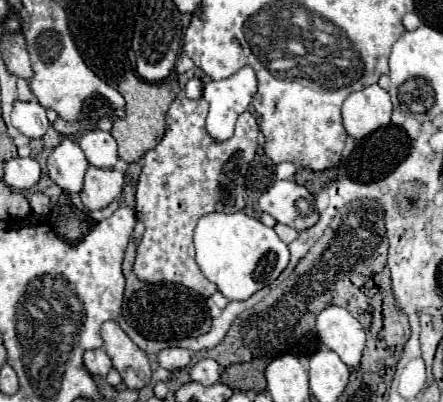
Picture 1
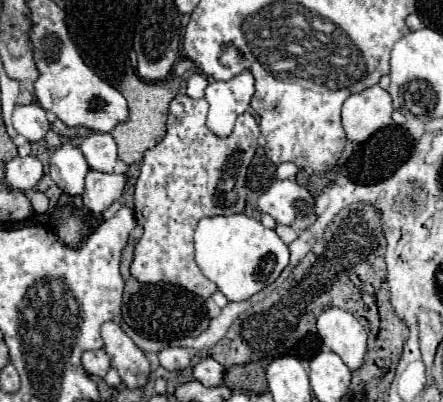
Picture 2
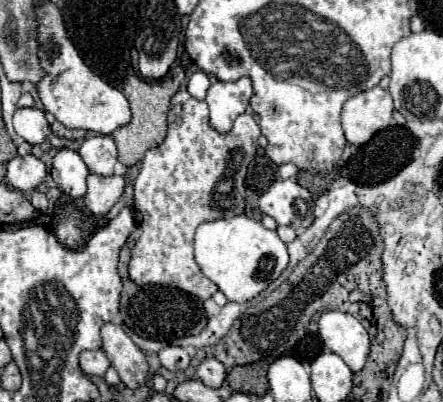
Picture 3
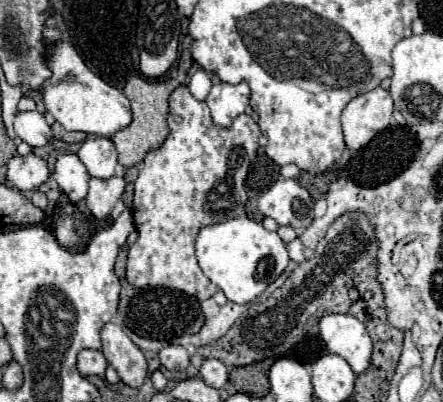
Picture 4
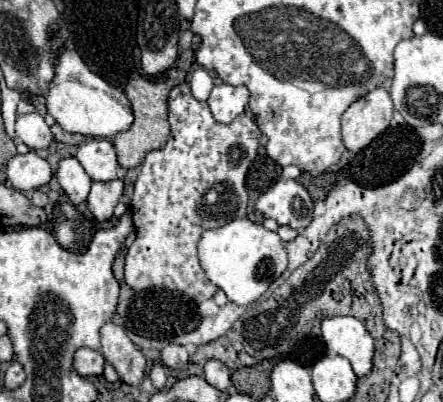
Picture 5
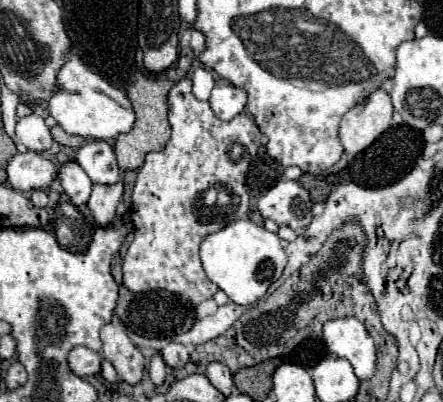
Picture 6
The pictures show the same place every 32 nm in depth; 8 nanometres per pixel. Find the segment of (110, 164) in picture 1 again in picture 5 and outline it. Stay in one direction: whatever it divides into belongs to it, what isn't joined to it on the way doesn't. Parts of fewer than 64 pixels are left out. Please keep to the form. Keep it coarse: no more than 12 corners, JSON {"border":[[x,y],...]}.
{"border":[[92,138],[76,158],[96,182],[118,178],[110,140]]}

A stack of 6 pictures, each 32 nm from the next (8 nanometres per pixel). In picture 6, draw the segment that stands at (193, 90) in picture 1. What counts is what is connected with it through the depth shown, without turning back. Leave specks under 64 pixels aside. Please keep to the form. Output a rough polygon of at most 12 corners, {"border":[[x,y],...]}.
{"border":[[200,66],[192,74],[194,96],[208,100],[216,84],[212,72]]}

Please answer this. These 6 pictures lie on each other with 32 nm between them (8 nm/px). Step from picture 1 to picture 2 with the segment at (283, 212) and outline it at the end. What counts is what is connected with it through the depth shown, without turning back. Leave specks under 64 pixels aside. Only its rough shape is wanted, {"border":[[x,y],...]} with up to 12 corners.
{"border":[[276,180],[258,208],[278,224],[304,230],[314,198],[296,180]]}

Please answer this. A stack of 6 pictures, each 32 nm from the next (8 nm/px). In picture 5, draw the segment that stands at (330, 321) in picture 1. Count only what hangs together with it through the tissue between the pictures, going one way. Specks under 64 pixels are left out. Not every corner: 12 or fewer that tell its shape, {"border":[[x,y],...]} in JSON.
{"border":[[352,316],[322,322],[330,354],[372,372],[374,340]]}

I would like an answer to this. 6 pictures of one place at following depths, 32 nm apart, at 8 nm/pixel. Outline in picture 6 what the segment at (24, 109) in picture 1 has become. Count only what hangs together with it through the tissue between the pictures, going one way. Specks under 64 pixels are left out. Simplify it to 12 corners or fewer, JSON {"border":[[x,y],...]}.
{"border":[[28,114],[16,124],[16,138],[32,152],[52,146],[42,116]]}

